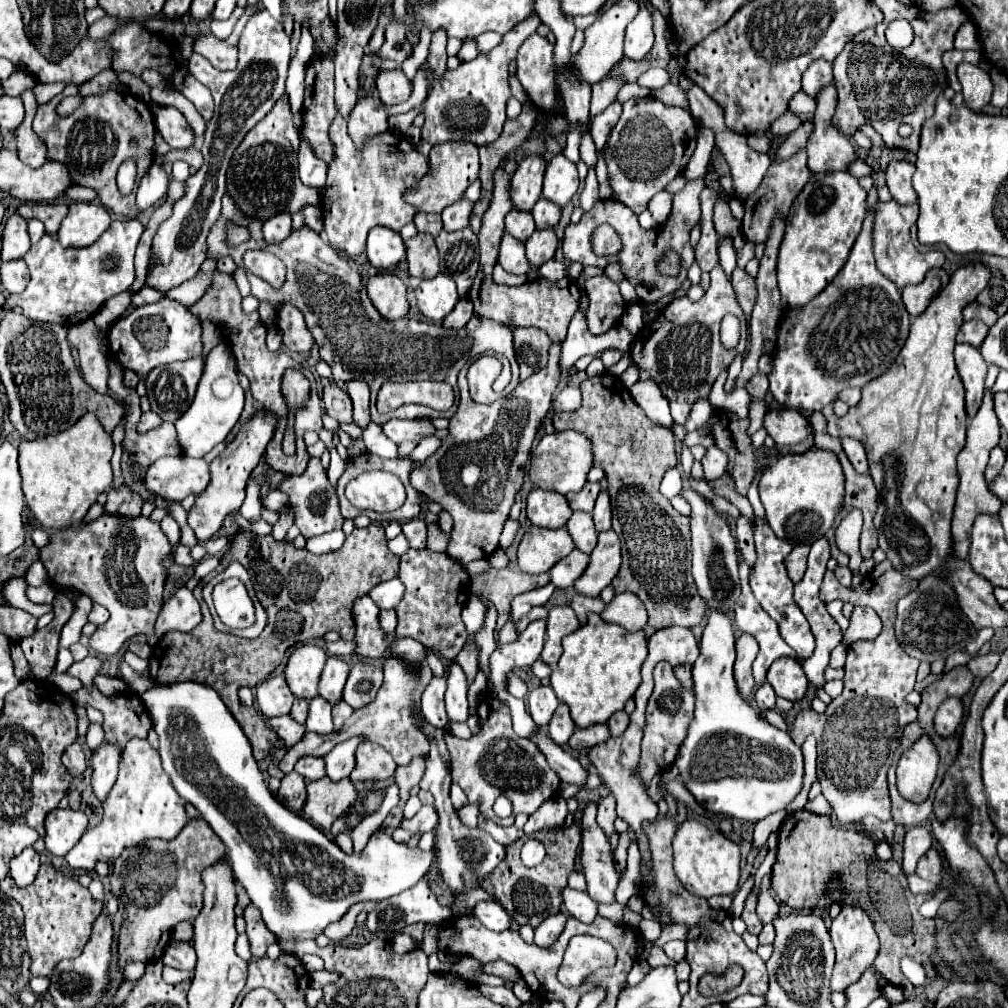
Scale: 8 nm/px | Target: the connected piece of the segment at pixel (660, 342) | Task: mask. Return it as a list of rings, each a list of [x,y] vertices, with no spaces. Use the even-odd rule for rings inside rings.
[[[717,263],[713,267],[711,287],[705,291],[701,301],[691,303],[687,297],[673,299],[651,323],[647,323],[635,335],[635,341],[629,353],[633,357],[633,363],[639,369],[641,381],[653,379],[661,383],[661,391],[673,407],[677,399],[677,409],[673,419],[677,425],[685,425],[693,403],[709,397],[713,381],[717,379],[719,373],[723,373],[731,365],[731,361],[735,359],[735,353],[741,353],[741,355],[745,353],[747,339],[749,339],[747,317],[735,299],[729,277]],[[727,313],[733,313],[741,319],[741,343],[737,351],[725,351],[719,343],[719,323]]]

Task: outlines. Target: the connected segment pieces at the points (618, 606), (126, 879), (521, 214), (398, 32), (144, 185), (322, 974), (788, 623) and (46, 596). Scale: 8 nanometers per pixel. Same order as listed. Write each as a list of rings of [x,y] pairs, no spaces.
[[[633,593],[615,595],[613,601],[601,613],[601,617],[607,623],[617,623],[629,631],[639,631],[647,623],[647,611],[643,603],[639,603],[639,597]]]
[[[197,817],[191,819],[181,833],[171,839],[145,839],[135,847],[127,847],[109,873],[111,893],[125,905],[125,917],[119,931],[117,951],[119,969],[125,971],[127,961],[157,961],[167,945],[173,927],[181,921],[193,921],[203,907],[203,869],[227,857],[223,841]]]
[[[519,209],[509,211],[505,215],[505,231],[511,233],[519,241],[527,241],[531,237],[531,233],[535,231],[533,215],[529,211],[519,211]]]
[[[393,21],[387,27],[387,31],[385,31],[385,43],[379,49],[379,57],[381,59],[389,59],[391,57],[391,59],[397,59],[397,63],[401,63],[409,55],[411,43],[405,41],[405,31],[407,31],[407,27],[401,21]]]
[[[151,165],[147,175],[143,175],[139,187],[137,187],[137,207],[139,211],[149,209],[155,205],[161,195],[167,193],[167,173],[159,165]]]
[[[317,971],[311,975],[311,987],[325,987],[329,983],[337,983],[341,975],[337,971]]]
[[[753,517],[753,535],[755,535],[755,547],[757,547],[757,561],[749,575],[751,591],[755,599],[759,601],[759,605],[777,621],[779,633],[785,639],[785,643],[789,643],[801,659],[807,659],[813,653],[815,643],[811,643],[811,629],[807,619],[803,617],[799,605],[793,601],[793,581],[787,577],[785,563],[783,563],[783,559],[791,553],[793,546],[783,543],[783,539],[777,539],[771,527],[767,527],[767,523],[761,517]]]
[[[47,583],[40,587],[28,586],[27,596],[31,603],[39,603],[39,605],[41,605],[41,603],[53,603],[55,591],[53,591]]]

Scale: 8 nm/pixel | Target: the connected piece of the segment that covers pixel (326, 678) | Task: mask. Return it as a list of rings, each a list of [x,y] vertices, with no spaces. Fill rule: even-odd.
[[[329,655],[325,669],[321,673],[321,683],[319,683],[319,695],[327,699],[329,703],[341,701],[341,691],[345,687],[345,681],[349,677],[349,665],[341,661],[339,657]]]

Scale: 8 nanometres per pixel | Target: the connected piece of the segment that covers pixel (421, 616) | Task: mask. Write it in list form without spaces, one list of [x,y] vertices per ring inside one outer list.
[[[409,549],[401,555],[399,579],[405,585],[405,595],[399,603],[397,617],[399,625],[395,631],[395,639],[411,637],[429,653],[435,653],[439,659],[453,661],[463,645],[467,643],[467,631],[463,631],[461,607],[469,597],[471,577],[467,569],[451,559],[447,553],[433,553],[429,549]]]

